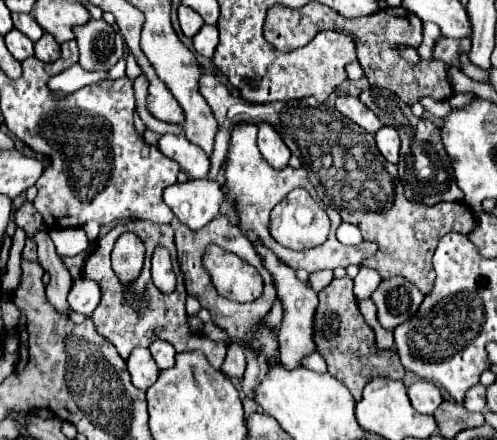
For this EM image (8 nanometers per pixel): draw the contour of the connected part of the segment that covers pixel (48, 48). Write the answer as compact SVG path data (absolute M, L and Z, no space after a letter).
M43 34L37 42L35 42L35 56L41 62L55 62L61 54L61 48L57 44L57 40L51 34Z

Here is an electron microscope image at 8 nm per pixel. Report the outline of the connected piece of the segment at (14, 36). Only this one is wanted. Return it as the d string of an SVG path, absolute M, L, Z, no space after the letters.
M15 28L5 36L5 44L7 44L9 52L13 54L13 58L19 60L19 62L23 62L25 58L33 56L33 42L25 34L15 30Z

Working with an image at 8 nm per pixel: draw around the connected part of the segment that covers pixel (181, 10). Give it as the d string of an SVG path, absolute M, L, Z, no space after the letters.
M183 4L177 8L177 16L179 16L179 26L181 26L183 34L189 36L189 38L193 38L199 32L199 28L205 24L195 10L191 10Z

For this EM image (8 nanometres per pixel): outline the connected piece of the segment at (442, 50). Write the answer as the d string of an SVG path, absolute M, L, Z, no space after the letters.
M441 38L435 46L435 58L443 60L449 66L457 66L459 68L459 54L468 53L471 49L471 40L468 38L451 39Z

